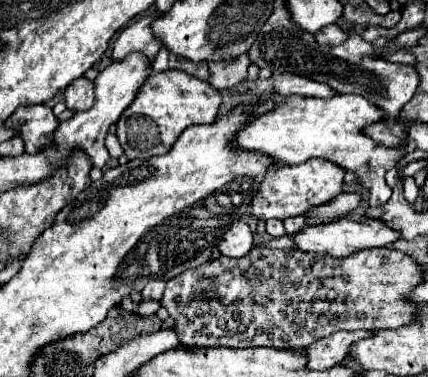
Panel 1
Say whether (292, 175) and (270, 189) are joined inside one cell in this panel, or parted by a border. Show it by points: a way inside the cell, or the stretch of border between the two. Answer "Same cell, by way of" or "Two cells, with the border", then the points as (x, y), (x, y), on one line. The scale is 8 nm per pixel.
Same cell, by way of (276, 182)

